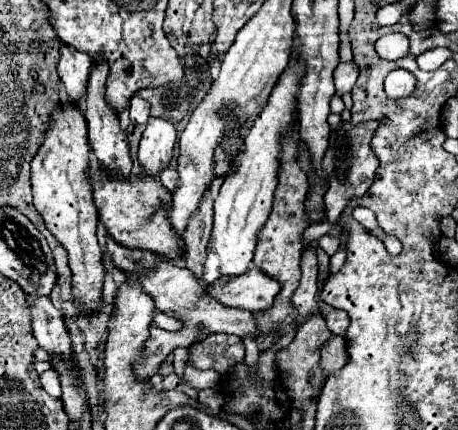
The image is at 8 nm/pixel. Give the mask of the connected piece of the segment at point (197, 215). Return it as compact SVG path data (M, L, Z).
M209 185L199 203L199 209L191 215L191 219L187 221L185 233L183 233L183 241L187 245L185 261L187 261L189 271L197 279L201 279L201 275L203 275L203 259L207 255L205 247L207 247L211 227L213 227L213 201L215 201L215 195Z

